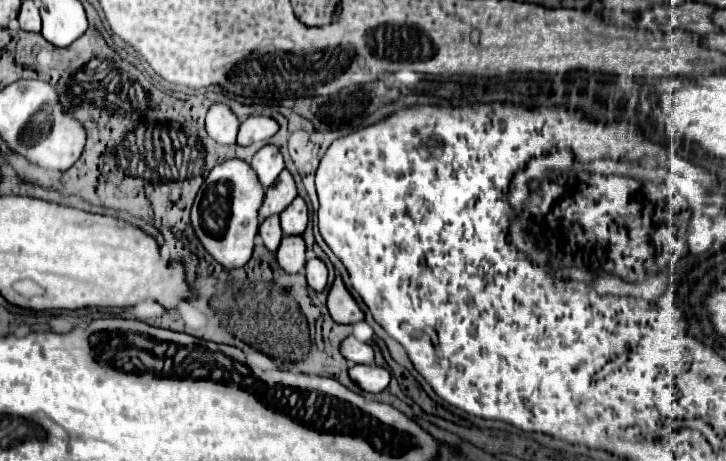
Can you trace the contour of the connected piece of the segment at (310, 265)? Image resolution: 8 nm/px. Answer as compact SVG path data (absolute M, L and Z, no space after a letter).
M319 258L307 260L307 284L315 292L323 292L327 286L327 266Z

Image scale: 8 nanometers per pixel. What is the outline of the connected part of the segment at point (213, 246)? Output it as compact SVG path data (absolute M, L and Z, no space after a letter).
M225 160L205 178L191 208L191 226L203 248L225 268L241 268L249 262L253 240L259 230L257 210L263 202L263 186L243 160Z

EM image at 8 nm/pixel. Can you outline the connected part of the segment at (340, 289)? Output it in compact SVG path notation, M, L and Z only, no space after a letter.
M335 278L331 290L329 290L329 298L327 298L327 308L331 318L337 324L355 324L365 320L365 314L361 312L361 308L357 306L355 298L347 292L345 284L341 282L341 278Z

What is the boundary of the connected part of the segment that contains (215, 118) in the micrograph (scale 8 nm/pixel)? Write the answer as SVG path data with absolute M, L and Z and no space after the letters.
M213 104L207 112L205 128L217 144L235 144L239 120L225 104Z

